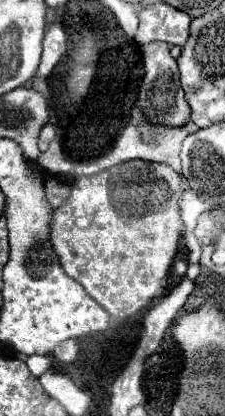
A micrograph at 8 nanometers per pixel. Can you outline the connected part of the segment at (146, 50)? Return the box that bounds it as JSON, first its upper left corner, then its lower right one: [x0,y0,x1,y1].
[139,41,191,127]

